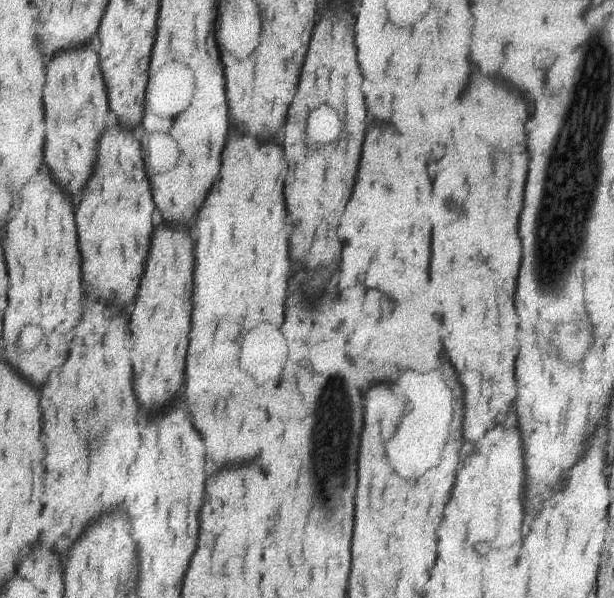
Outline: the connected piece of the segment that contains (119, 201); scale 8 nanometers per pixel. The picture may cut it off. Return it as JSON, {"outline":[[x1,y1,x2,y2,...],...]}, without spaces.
{"outline":[[116,123,104,131,100,139,98,167,94,167,94,175,78,207,78,231,82,235,82,255,86,255,86,267,82,267,86,281,90,283,90,291,100,291,112,305,116,299,126,305,138,293,154,231,154,213,156,203,146,175,142,143,128,127]]}

